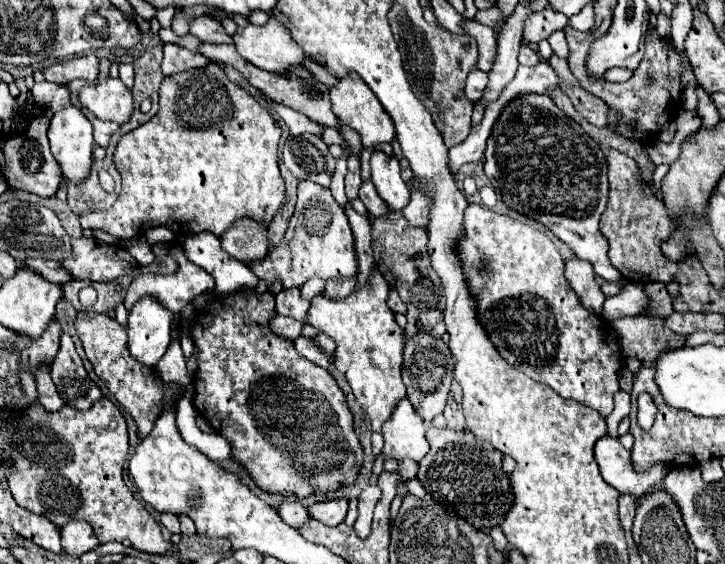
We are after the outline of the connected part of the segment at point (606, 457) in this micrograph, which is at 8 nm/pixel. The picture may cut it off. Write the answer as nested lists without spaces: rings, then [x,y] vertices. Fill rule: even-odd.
[[[602,436],[596,442],[596,462],[600,466],[602,478],[622,494],[632,494],[636,498],[644,496],[656,484],[660,484],[670,470],[666,464],[654,464],[646,472],[638,472],[630,464],[630,452],[610,436]]]

